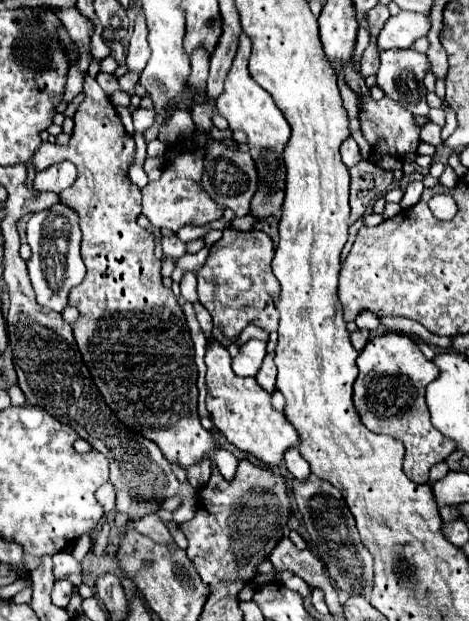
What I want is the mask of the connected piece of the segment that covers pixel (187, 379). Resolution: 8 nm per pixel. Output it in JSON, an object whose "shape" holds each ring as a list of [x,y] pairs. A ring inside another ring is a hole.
{"shape":[[[85,73],[83,79],[83,93],[85,99],[73,115],[75,129],[69,143],[65,147],[56,147],[45,141],[31,159],[37,169],[47,169],[59,161],[71,161],[79,171],[77,181],[63,191],[61,197],[63,205],[73,207],[79,215],[79,227],[83,233],[81,257],[87,267],[83,283],[69,291],[69,305],[79,311],[79,319],[73,323],[73,333],[97,389],[119,421],[131,431],[157,443],[165,459],[187,469],[189,465],[199,463],[205,451],[215,449],[213,435],[201,427],[197,415],[197,367],[193,359],[193,341],[177,297],[161,281],[161,261],[153,255],[153,235],[137,225],[137,217],[141,215],[141,191],[129,179],[129,167],[135,159],[135,141],[125,131],[107,93],[89,73]]]}

